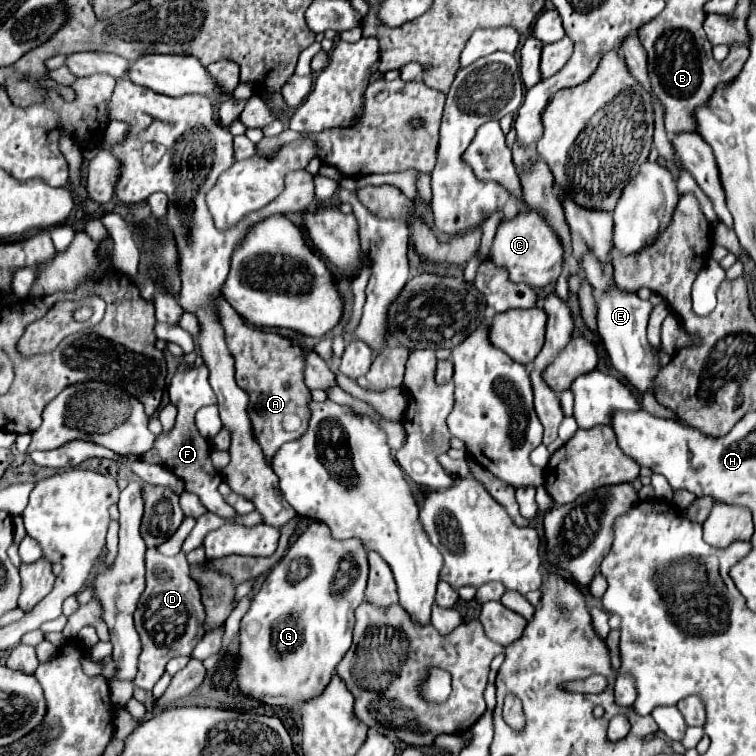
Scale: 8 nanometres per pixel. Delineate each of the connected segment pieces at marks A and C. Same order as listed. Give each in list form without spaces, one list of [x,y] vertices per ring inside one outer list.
[[[214,301],[214,305],[218,305],[218,321],[222,321],[226,345],[236,361],[236,383],[250,395],[248,415],[254,433],[266,459],[272,461],[272,455],[286,441],[298,439],[308,429],[310,389],[302,375],[302,351],[292,347],[290,341],[278,333],[266,333],[250,327],[226,301]]]
[[[520,211],[514,219],[500,221],[490,247],[490,259],[498,267],[504,267],[508,271],[510,281],[526,283],[538,289],[538,287],[546,287],[548,283],[554,283],[556,277],[560,275],[562,243],[538,213]]]

